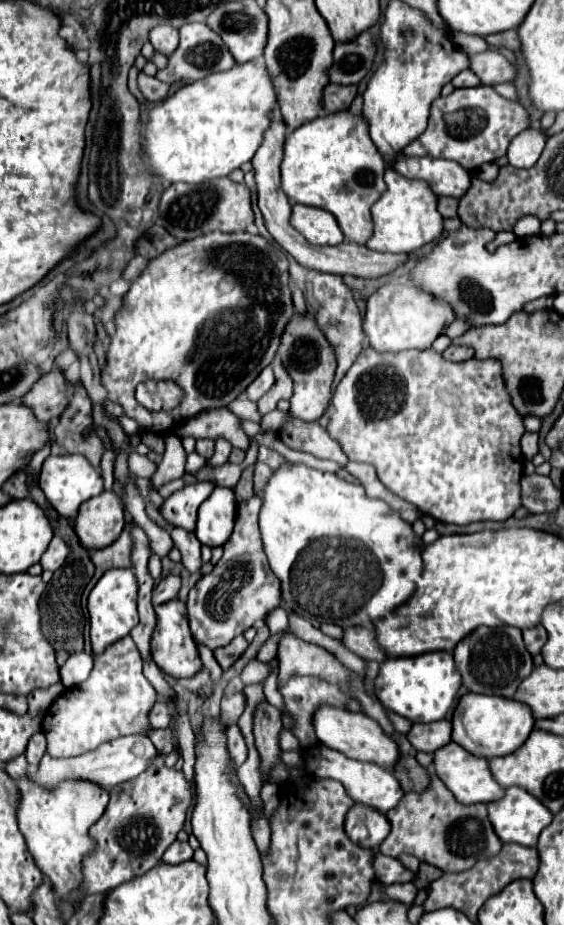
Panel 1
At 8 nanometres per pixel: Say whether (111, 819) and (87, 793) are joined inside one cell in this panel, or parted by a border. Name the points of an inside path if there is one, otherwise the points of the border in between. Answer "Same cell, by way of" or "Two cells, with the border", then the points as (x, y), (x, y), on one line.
Two cells, with the border (83, 866), (86, 856), (89, 856), (96, 849), (96, 841), (91, 837), (89, 831), (107, 808), (109, 802), (107, 790)

